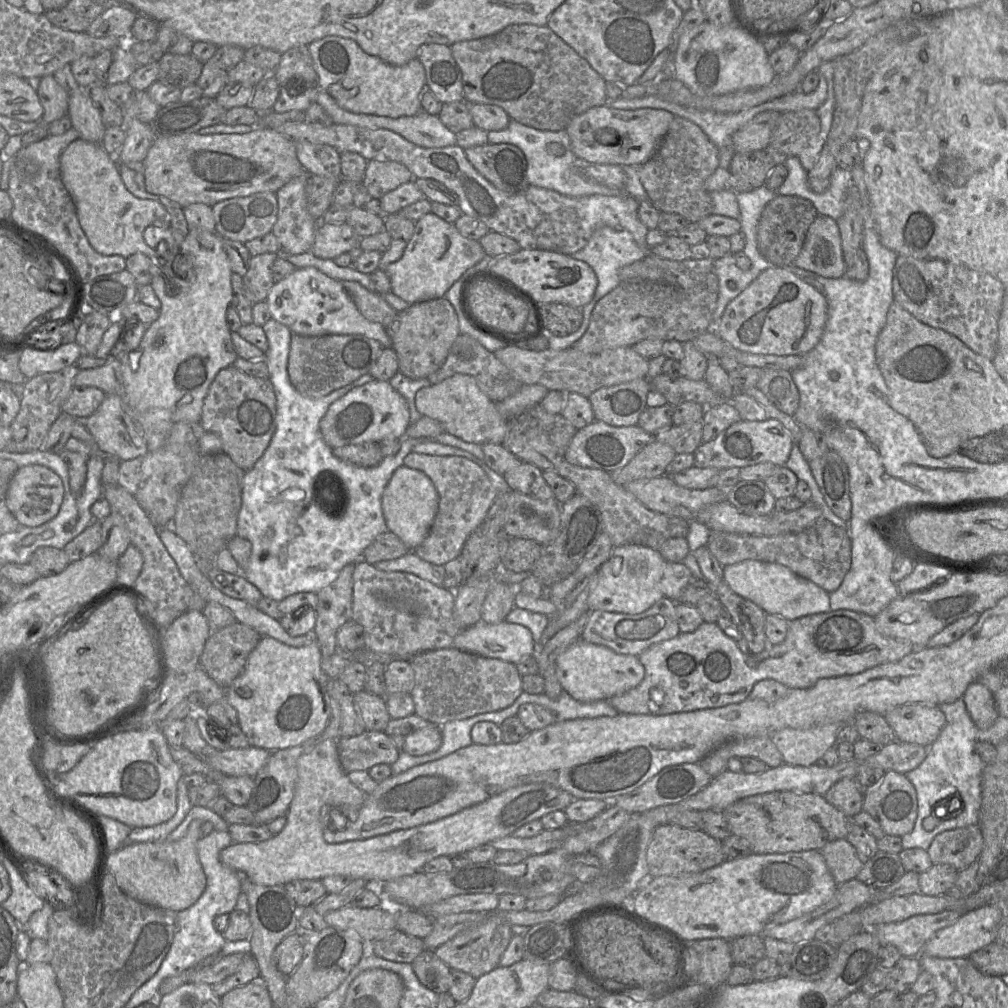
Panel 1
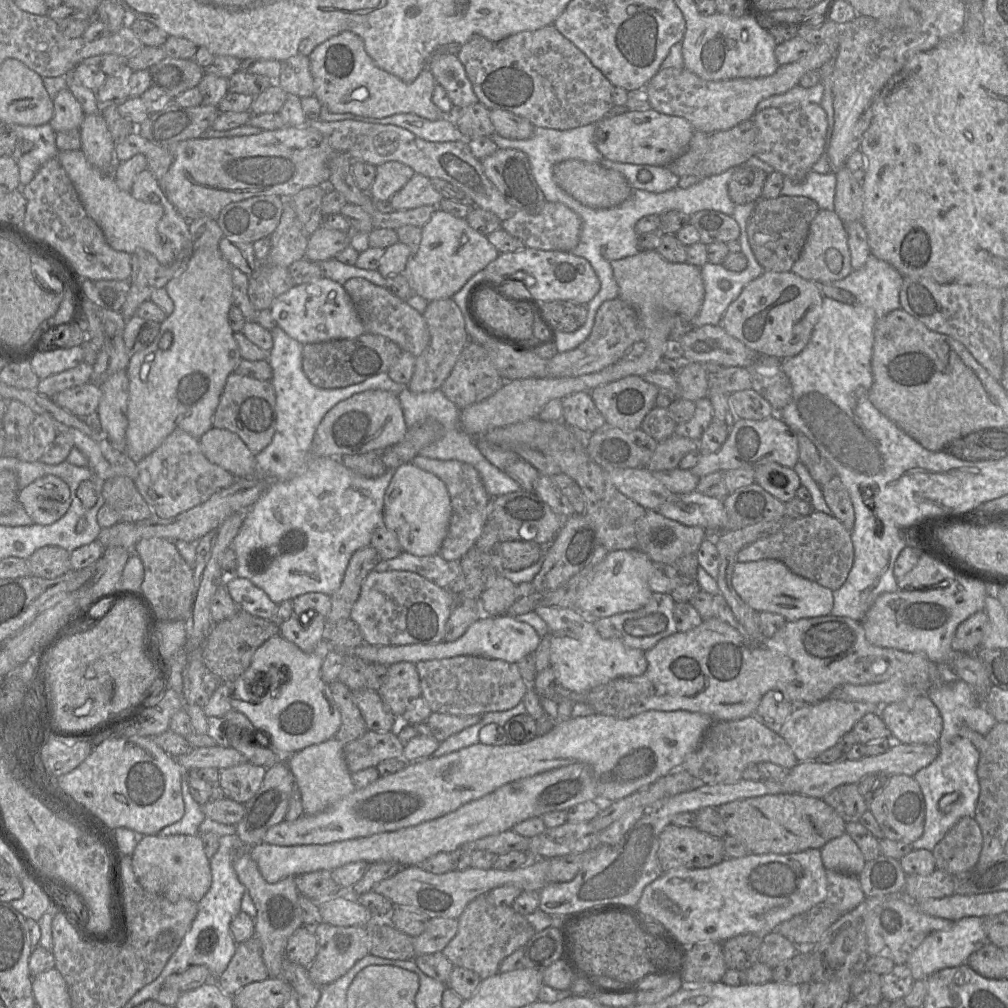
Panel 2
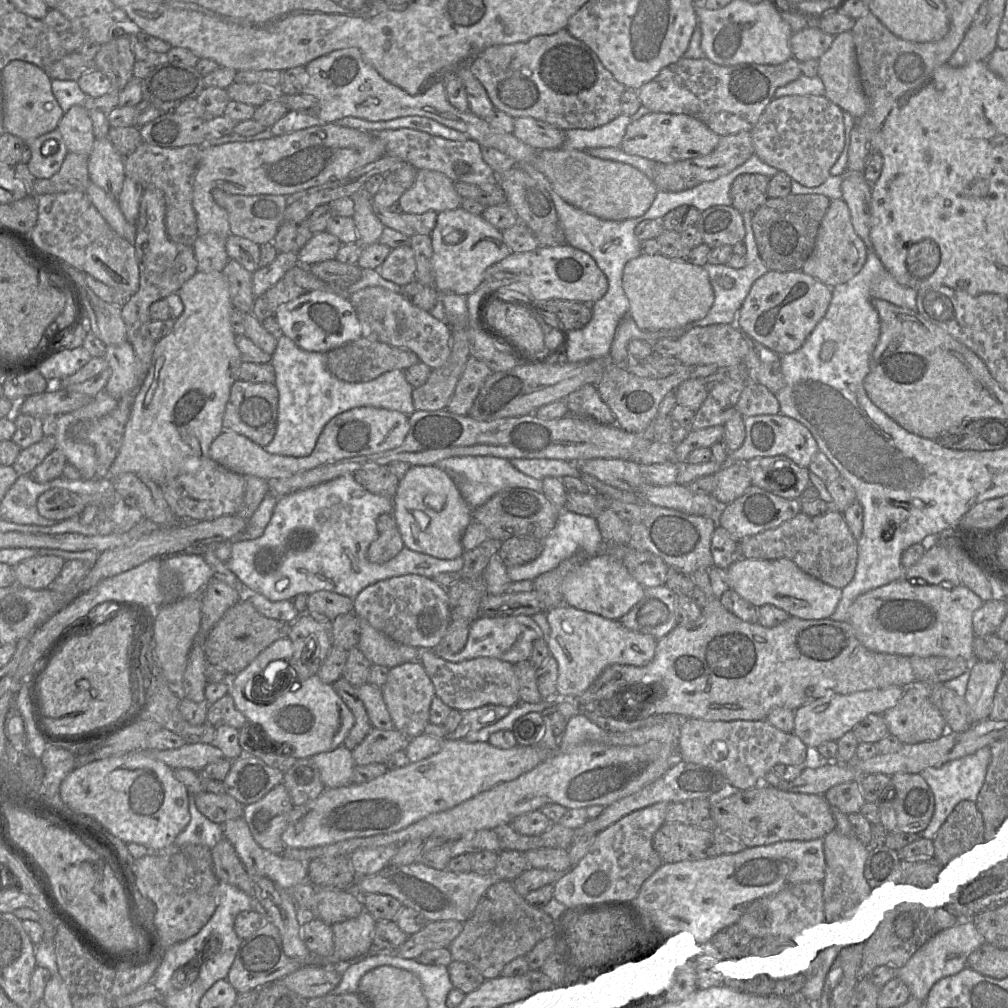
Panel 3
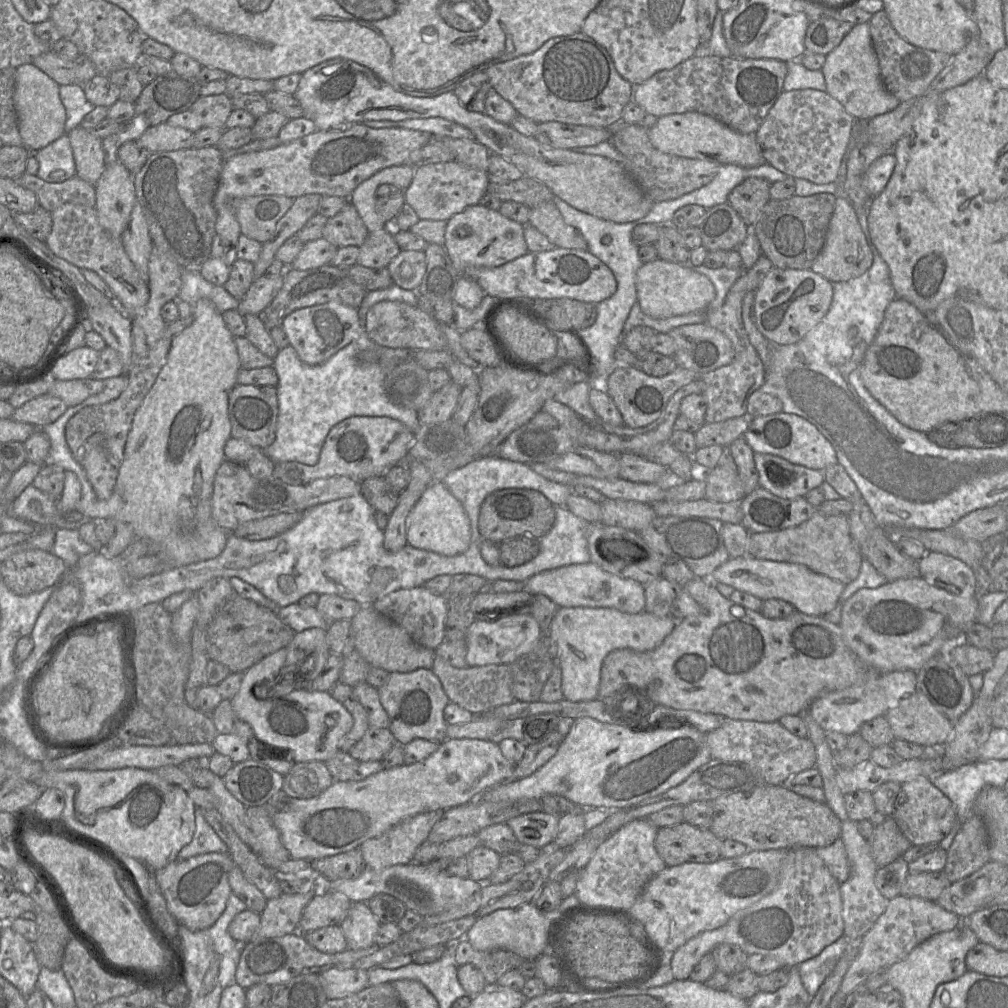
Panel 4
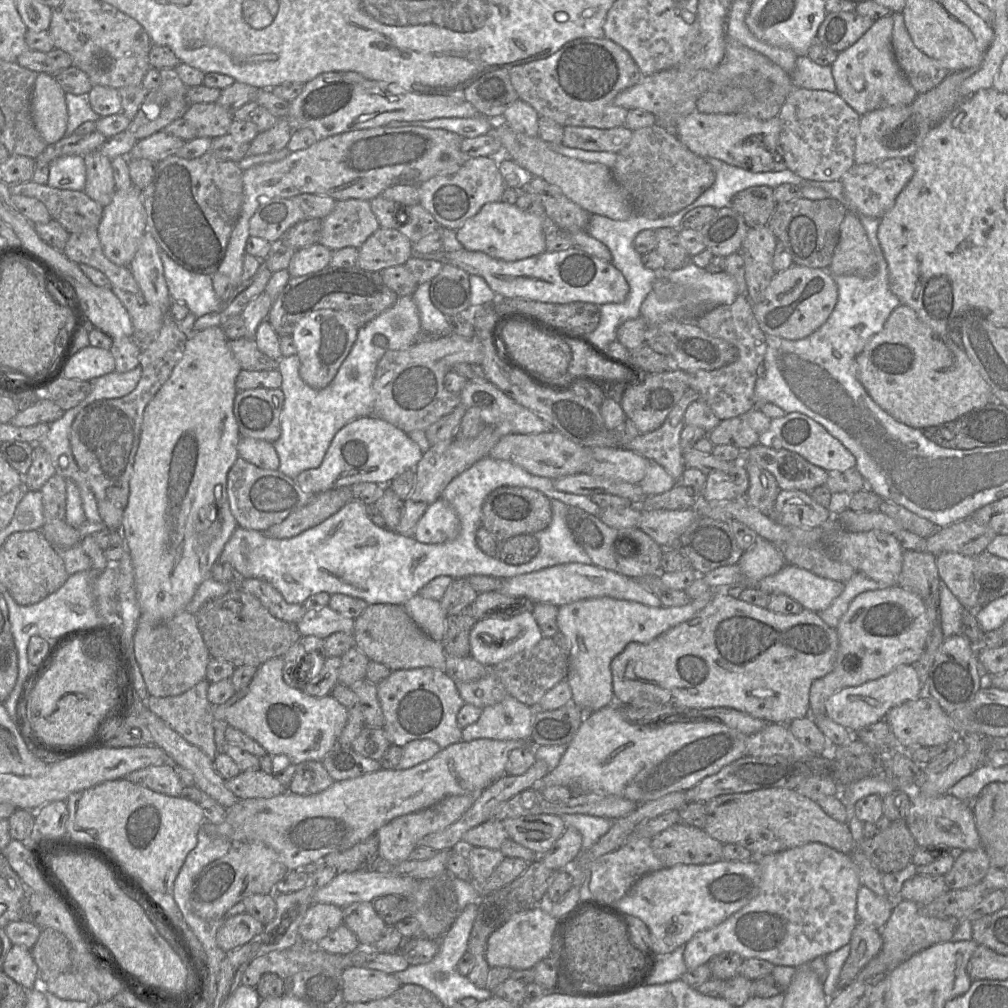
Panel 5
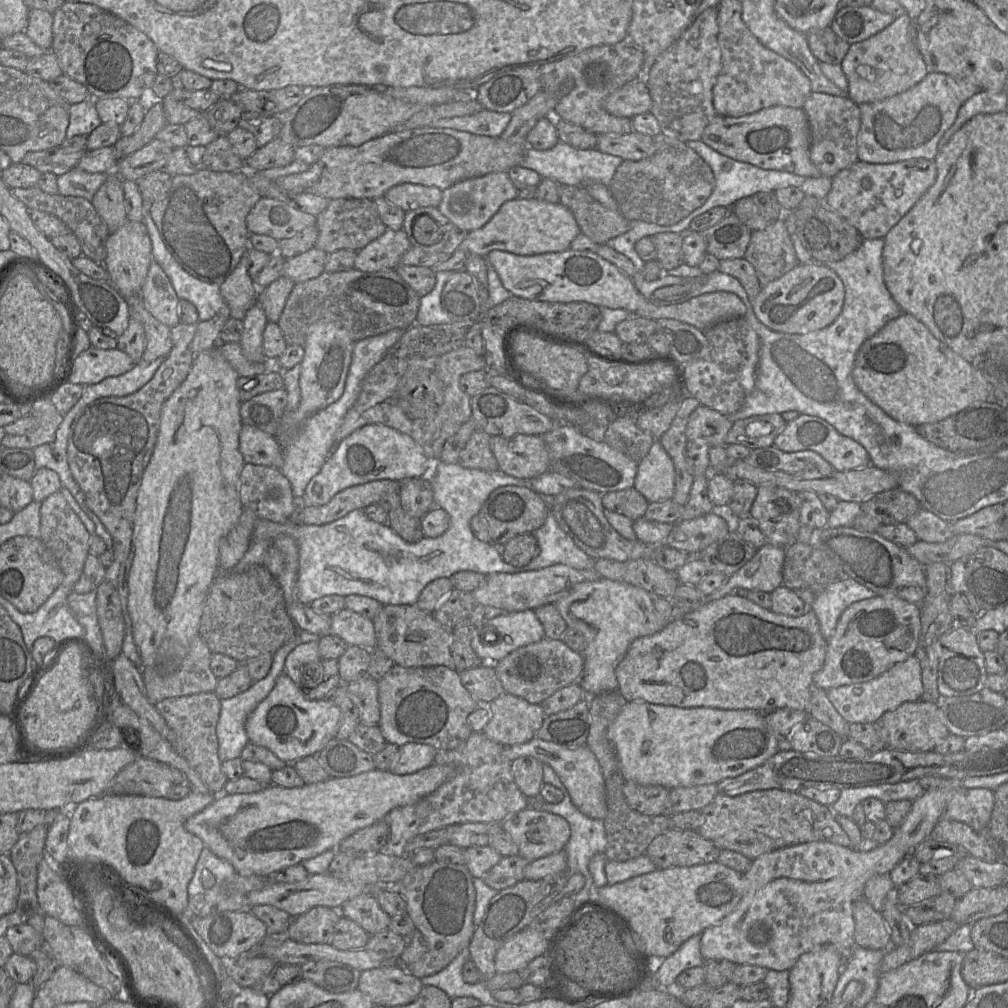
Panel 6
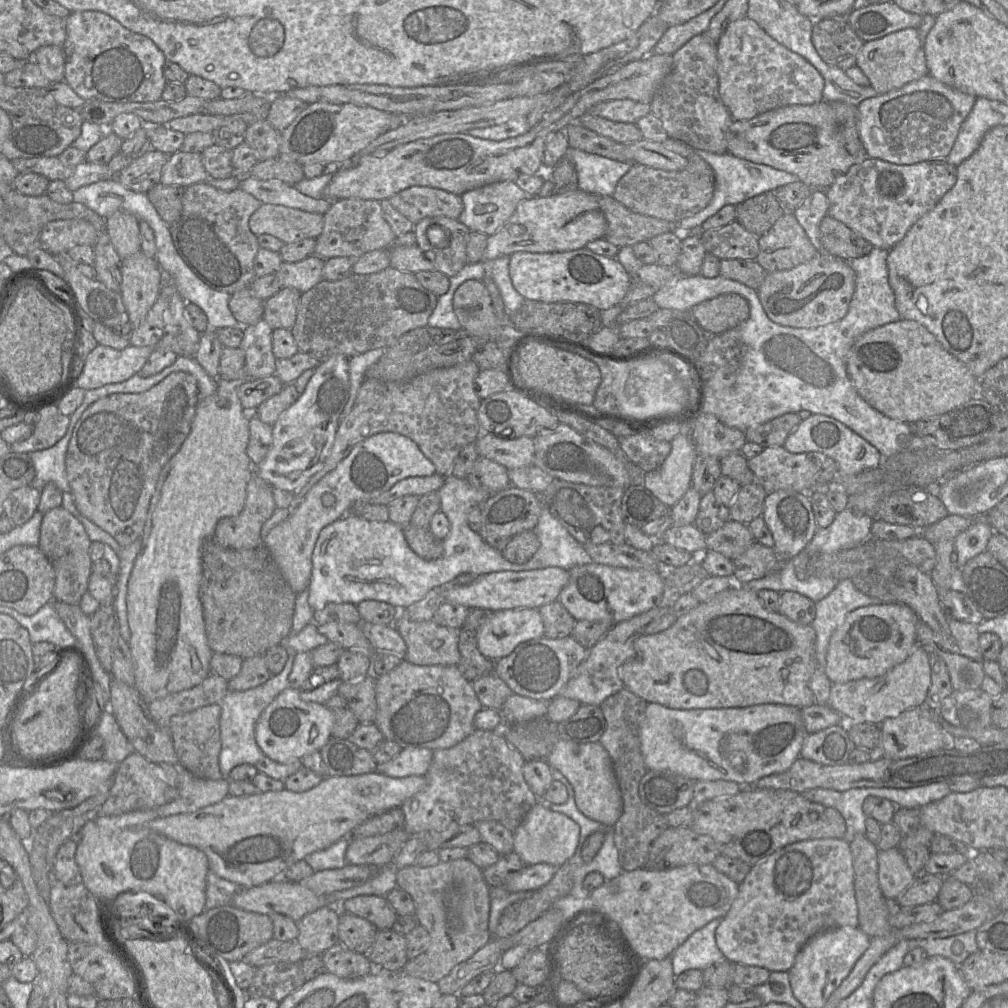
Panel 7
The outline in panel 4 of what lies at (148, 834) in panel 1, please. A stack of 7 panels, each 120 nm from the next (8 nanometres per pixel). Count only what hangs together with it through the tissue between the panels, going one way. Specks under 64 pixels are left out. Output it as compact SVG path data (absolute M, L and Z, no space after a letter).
M201 809L195 810L195 832L191 842L185 845L176 860L185 860L204 853L226 853L227 845L207 823Z

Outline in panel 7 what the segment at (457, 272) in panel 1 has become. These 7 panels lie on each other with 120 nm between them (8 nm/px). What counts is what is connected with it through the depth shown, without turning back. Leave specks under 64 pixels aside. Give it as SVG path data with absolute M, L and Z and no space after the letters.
M575 190L549 197L528 197L495 234L488 236L481 262L515 252L559 253L583 249L589 242L603 239L606 230L607 221L594 194Z

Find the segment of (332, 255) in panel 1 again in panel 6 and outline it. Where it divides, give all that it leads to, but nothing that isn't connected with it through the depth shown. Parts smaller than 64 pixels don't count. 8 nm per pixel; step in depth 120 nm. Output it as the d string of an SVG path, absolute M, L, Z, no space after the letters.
M317 247L285 259L283 275L294 283L304 282L318 277L325 271L327 253Z

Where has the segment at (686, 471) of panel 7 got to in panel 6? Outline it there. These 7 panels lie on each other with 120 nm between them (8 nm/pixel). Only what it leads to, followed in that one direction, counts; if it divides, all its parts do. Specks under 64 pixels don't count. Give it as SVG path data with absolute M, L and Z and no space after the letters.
M658 440L647 455L638 462L638 472L633 486L648 501L662 502L675 493L675 467L671 457Z

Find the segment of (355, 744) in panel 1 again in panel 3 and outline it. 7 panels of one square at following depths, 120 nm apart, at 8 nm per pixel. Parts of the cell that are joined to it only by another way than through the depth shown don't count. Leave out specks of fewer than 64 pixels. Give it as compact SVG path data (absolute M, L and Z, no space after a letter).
M372 728L365 739L351 751L351 755L357 766L384 763L393 753L405 751L409 740L395 729Z

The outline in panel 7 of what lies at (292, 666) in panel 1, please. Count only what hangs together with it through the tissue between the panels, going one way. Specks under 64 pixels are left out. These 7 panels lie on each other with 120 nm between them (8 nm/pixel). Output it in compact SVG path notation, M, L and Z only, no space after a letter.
M288 686L260 715L255 740L265 756L279 763L288 763L320 751L332 737L333 727L334 715L325 704L306 702L301 699L299 690Z

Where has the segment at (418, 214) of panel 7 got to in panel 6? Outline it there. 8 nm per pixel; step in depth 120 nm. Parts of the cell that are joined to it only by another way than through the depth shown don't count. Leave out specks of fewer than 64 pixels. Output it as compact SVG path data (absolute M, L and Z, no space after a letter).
M404 183L390 188L383 198L408 212L422 207L437 208L442 199L442 191L435 186Z

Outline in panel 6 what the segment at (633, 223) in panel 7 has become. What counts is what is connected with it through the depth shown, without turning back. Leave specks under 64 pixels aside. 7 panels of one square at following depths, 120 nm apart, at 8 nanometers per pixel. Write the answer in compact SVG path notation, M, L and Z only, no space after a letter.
M559 185L559 203L571 211L581 234L599 245L630 228L628 219L601 205L584 187Z

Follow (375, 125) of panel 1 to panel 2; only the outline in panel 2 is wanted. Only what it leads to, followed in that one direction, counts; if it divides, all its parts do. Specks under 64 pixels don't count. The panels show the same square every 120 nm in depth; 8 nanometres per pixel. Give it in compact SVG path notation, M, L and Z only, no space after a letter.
M321 106L320 120L327 122L354 120L379 125L395 125L404 128L417 137L429 142L466 141L467 138L459 131L449 117L431 121L416 114L395 114L385 118L370 118L351 113L335 114Z

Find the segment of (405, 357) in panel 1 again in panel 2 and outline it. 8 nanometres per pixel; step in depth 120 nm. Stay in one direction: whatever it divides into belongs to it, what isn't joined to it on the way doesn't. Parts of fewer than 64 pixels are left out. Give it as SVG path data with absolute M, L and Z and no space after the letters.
M452 298L434 300L428 303L423 317L426 321L430 342L424 351L416 357L416 364L411 381L407 385L414 393L440 389L451 374L460 354L469 342L464 316Z

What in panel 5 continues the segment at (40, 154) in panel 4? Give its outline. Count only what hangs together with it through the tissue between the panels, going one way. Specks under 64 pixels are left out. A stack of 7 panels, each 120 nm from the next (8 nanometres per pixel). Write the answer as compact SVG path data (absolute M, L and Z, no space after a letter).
M64 156L49 163L47 185L53 188L84 191L86 166L83 156Z

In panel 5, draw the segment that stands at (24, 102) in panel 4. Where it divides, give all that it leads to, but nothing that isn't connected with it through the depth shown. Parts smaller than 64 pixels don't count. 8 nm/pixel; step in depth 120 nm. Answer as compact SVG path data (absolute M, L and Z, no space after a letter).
M37 74L31 99L31 114L36 129L48 145L65 136L68 122L65 92L53 75Z

